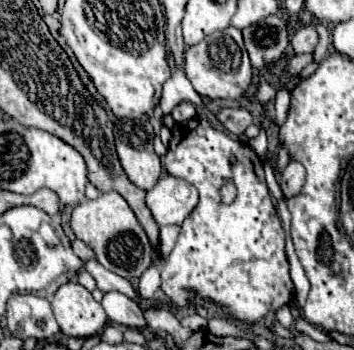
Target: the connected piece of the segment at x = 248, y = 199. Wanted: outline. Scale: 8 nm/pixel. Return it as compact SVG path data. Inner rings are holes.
M192 118L188 124L176 124L172 130L172 142L168 154L162 160L168 174L178 176L194 184L200 192L200 202L192 214L182 222L182 230L174 250L170 252L166 264L160 268L162 290L172 300L174 306L188 304L188 292L218 304L232 318L252 324L268 314L274 314L282 306L288 306L294 300L294 284L290 278L290 262L286 256L286 234L282 230L280 218L272 204L270 190L264 180L264 170L260 158L248 158L248 144L242 144L228 134L212 128L208 120ZM224 182L232 182L238 188L238 198L232 206L224 206L218 196L218 188Z

